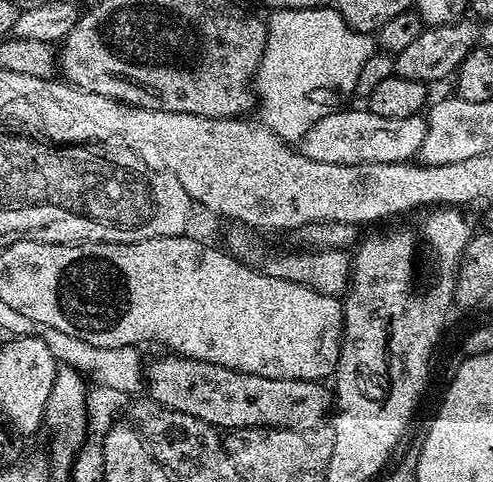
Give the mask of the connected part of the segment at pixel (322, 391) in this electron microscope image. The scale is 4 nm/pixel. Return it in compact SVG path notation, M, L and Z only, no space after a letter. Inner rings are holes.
M169 353L168 358L156 358L146 366L146 392L153 402L162 404L174 412L186 412L206 424L224 432L245 430L248 426L275 426L278 430L312 430L325 425L334 406L334 394L324 382L302 380L270 380L266 376L244 374L199 362L193 358L181 358Z

